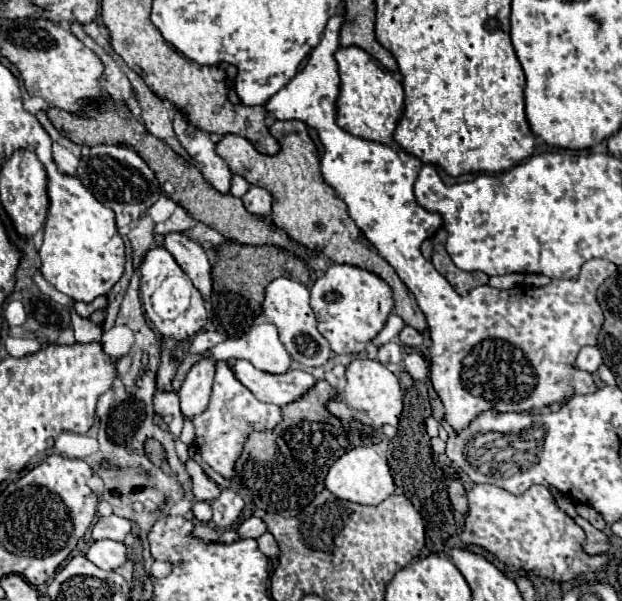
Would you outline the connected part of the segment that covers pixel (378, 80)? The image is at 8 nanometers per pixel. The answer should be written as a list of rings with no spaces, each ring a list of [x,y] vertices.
[[[339,47],[335,61],[341,73],[337,97],[337,125],[357,137],[393,143],[395,125],[403,113],[403,87],[401,83],[367,51],[359,47]]]

